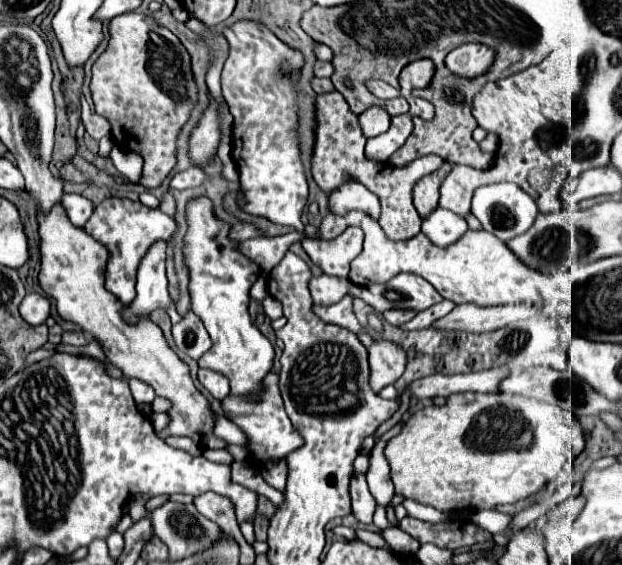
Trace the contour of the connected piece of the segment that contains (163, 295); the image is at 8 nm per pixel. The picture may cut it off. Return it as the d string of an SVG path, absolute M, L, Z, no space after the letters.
M154 241L144 255L138 269L136 299L124 311L126 321L134 323L142 315L150 315L154 309L164 309L171 318L172 324L178 323L182 316L177 313L168 293L166 281L166 247L168 241Z

